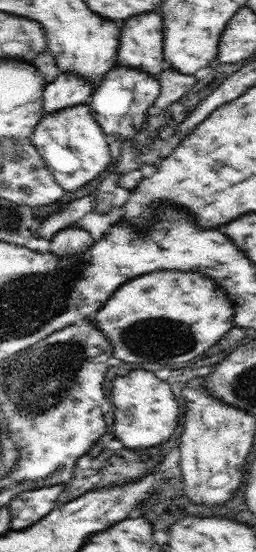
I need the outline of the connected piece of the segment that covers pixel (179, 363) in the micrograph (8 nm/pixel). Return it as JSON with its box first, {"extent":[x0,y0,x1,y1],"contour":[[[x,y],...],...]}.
{"extent":[92,271,234,368],"contour":[[[154,271],[123,283],[92,317],[110,340],[114,357],[126,363],[152,362],[182,368],[234,327],[234,305],[202,273]]]}

